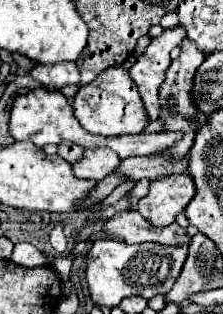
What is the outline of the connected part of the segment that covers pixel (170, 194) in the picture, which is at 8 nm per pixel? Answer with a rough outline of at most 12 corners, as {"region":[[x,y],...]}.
{"region":[[162,177],[138,203],[154,227],[174,223],[194,197],[192,179]]}

